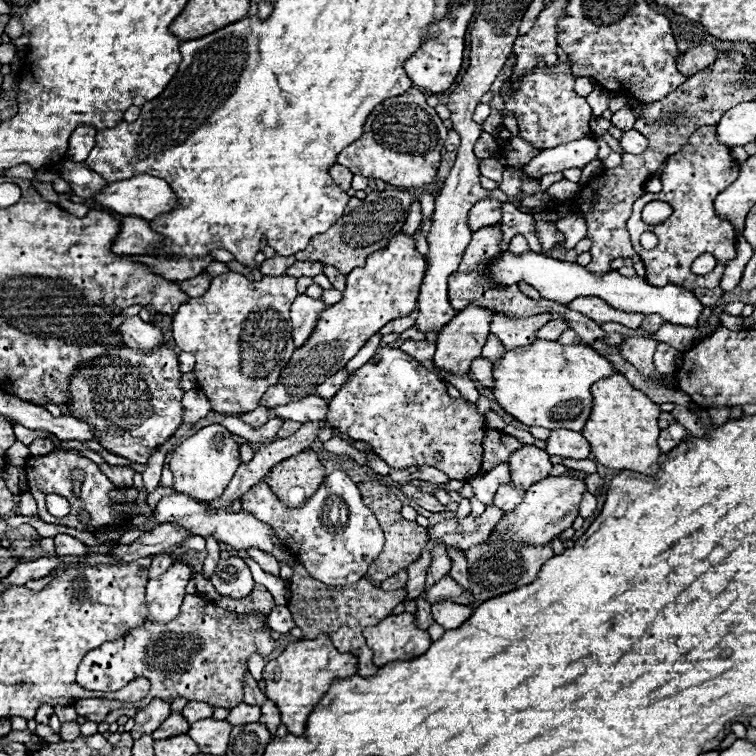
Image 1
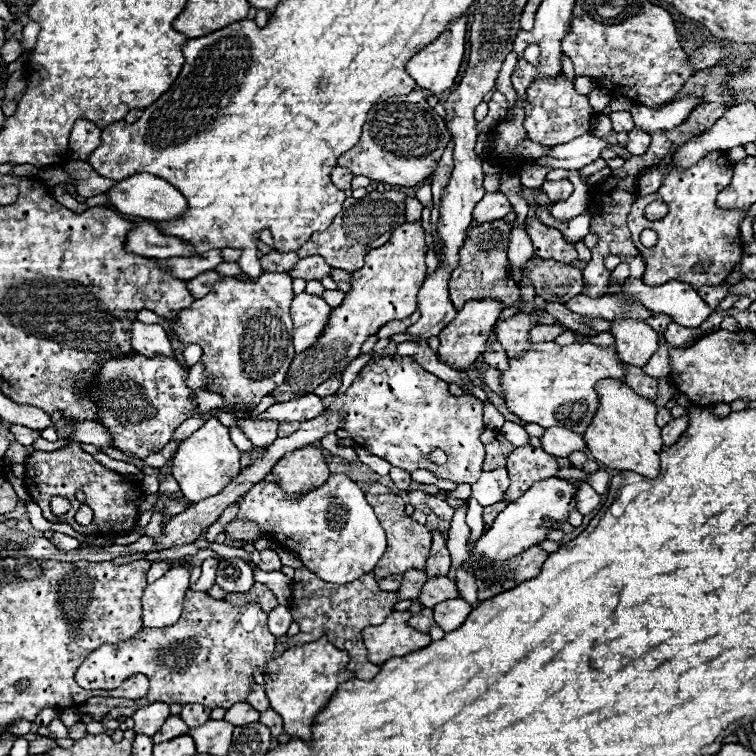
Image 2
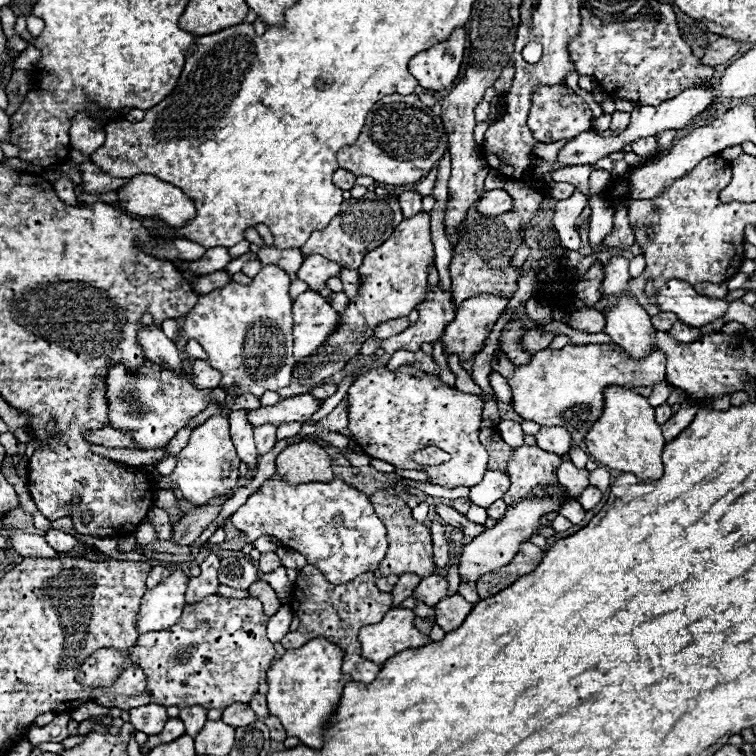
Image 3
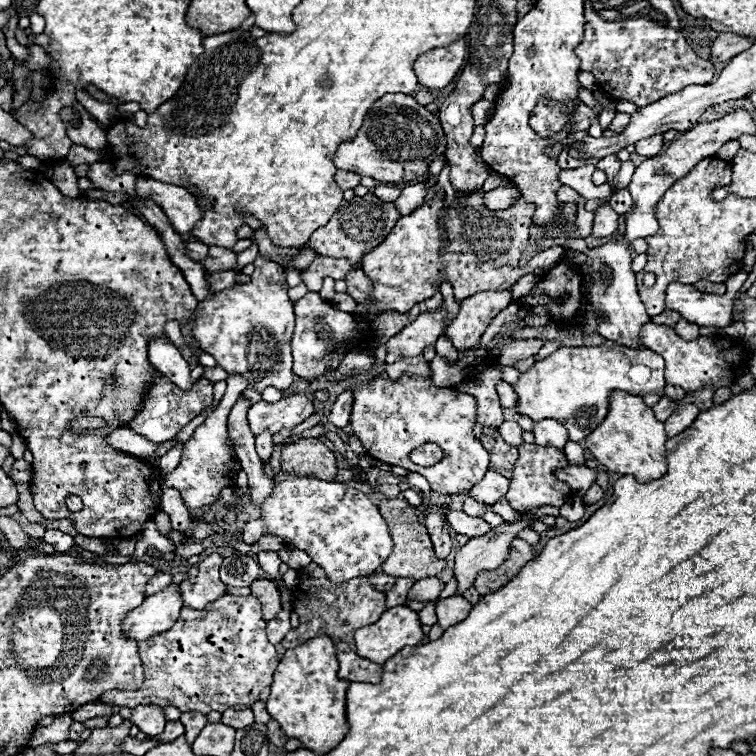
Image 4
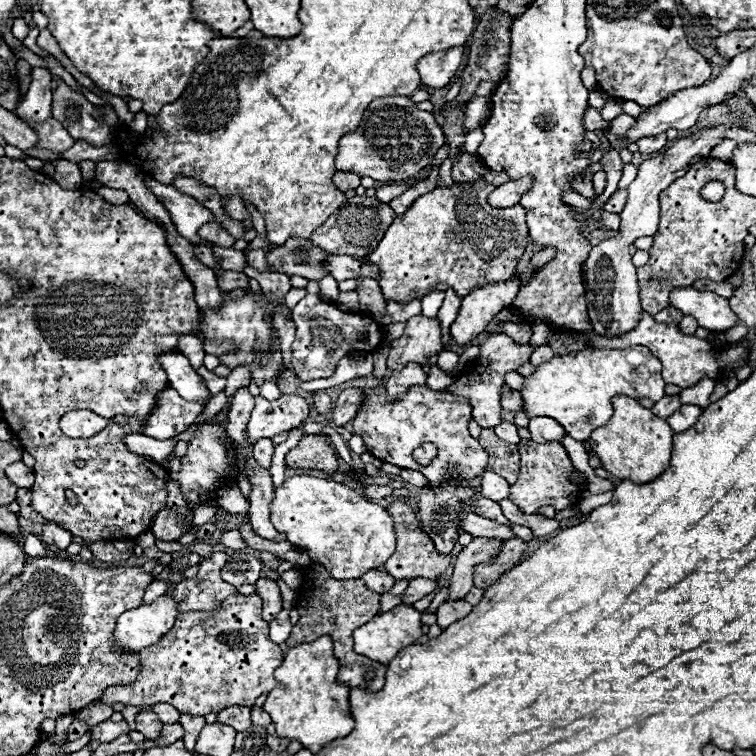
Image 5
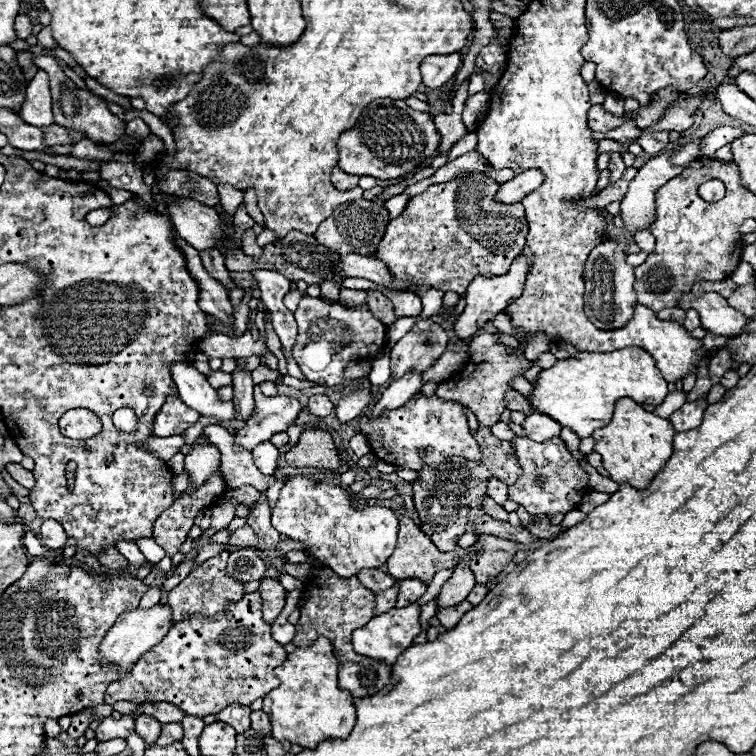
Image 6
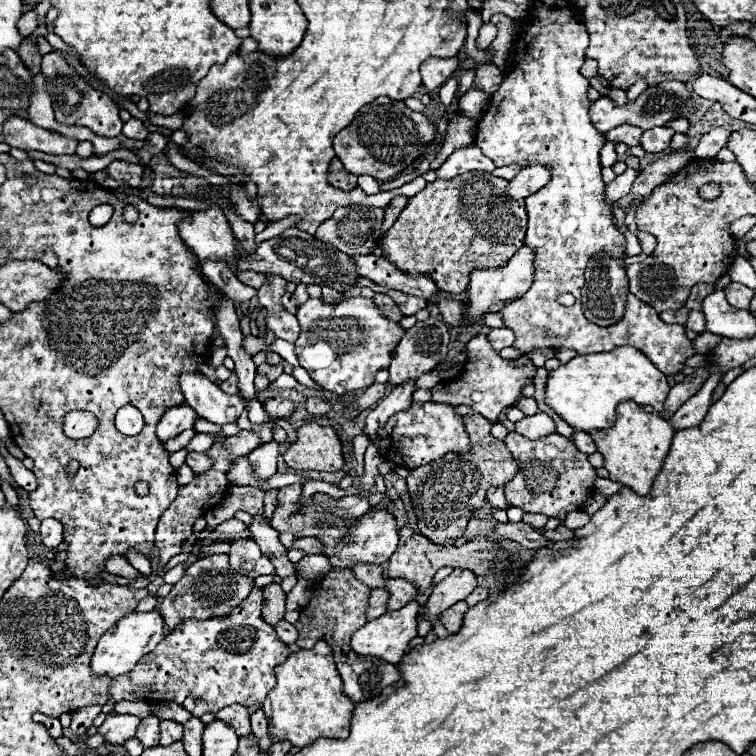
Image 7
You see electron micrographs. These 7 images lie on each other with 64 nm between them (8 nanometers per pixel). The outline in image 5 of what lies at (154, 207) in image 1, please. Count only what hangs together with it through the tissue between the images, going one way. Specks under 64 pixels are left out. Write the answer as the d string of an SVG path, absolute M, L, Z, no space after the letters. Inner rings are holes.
M146 180L146 186L154 192L154 196L166 206L166 210L172 216L172 222L180 236L190 240L192 244L200 244L202 238L198 234L200 226L204 226L208 220L214 220L214 214L204 208L198 200L192 196L180 194L170 184L160 184L156 180Z

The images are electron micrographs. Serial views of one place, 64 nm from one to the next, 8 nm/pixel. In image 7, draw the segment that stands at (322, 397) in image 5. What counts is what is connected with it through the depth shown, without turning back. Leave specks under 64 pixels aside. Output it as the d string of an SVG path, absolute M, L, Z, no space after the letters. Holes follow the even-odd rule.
M311 397L306 400L306 410L311 414L323 415L331 410L331 404L325 399Z

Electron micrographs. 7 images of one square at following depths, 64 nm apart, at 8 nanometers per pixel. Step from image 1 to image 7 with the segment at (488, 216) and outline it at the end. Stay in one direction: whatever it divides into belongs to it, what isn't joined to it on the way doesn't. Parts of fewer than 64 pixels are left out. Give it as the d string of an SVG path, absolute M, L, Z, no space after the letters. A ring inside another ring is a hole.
M528 166L528 168L522 168L512 180L510 180L510 186L508 186L508 196L512 200L520 200L520 198L526 198L528 194L534 194L536 190L540 190L544 184L548 184L548 178L550 178L550 170L546 166Z

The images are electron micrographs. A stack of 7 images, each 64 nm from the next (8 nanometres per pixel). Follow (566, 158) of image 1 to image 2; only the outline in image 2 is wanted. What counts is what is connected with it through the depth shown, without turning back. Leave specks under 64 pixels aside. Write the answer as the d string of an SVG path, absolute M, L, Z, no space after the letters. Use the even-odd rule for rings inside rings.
M582 134L566 144L558 144L552 148L552 152L540 160L538 164L548 164L552 168L564 168L564 170L580 170L586 164L592 164L600 158L602 150L612 148L604 138L598 138L594 134Z

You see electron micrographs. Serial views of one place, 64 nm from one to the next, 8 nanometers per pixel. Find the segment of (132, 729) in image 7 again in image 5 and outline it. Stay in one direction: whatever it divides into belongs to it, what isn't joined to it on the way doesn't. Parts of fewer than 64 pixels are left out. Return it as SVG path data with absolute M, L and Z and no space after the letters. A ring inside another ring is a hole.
M106 720L106 722L100 722L98 726L92 728L92 740L90 740L90 746L96 748L104 742L112 742L114 738L122 736L122 734L128 734L130 732L130 724L126 720L120 720L120 722L112 722L112 720Z

